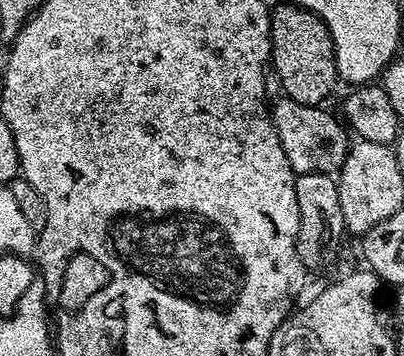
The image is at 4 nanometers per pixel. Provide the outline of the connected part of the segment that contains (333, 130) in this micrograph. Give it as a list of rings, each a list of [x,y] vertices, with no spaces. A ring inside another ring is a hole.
[[[278,98],[272,104],[272,119],[274,128],[278,131],[278,136],[282,140],[284,146],[284,154],[288,154],[288,162],[292,166],[295,174],[303,172],[324,172],[327,174],[337,173],[342,167],[344,158],[346,157],[346,149],[348,147],[347,129],[344,127],[343,121],[338,120],[330,112],[325,112],[325,107],[315,106],[313,104],[301,104],[289,98]]]

